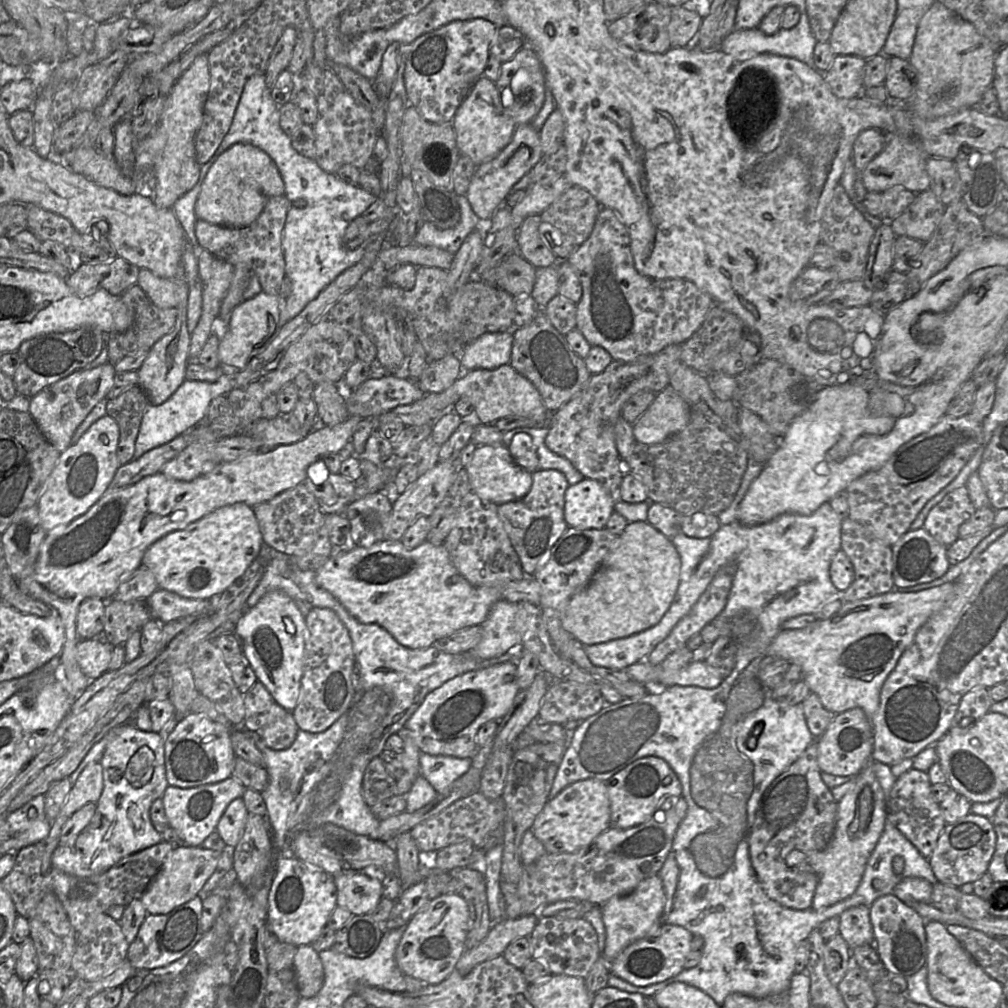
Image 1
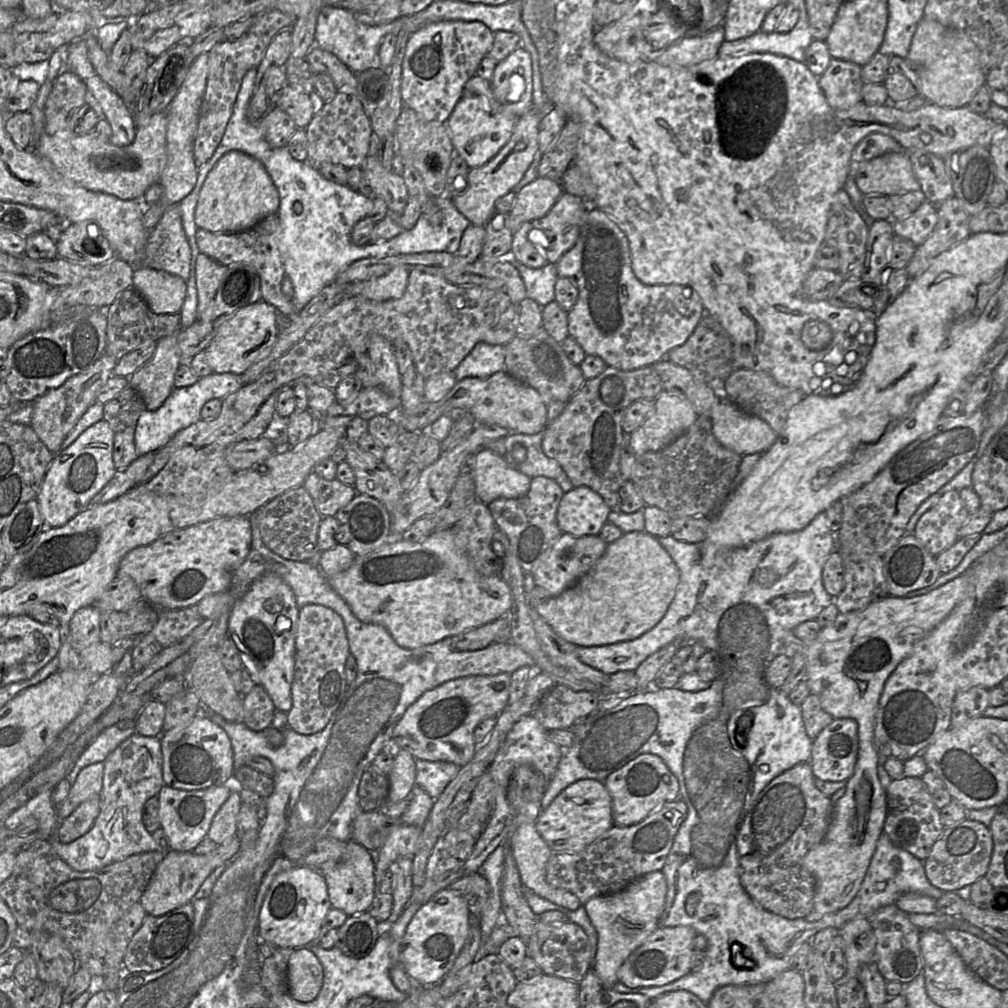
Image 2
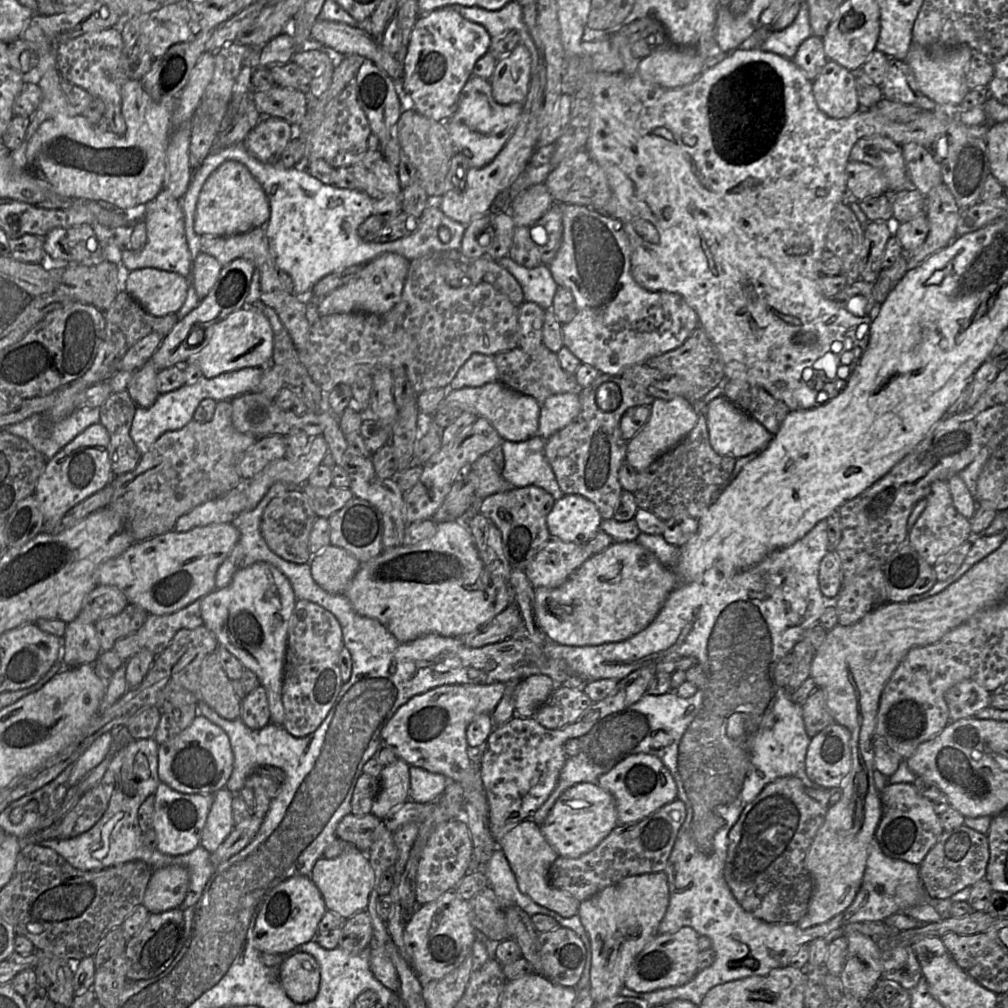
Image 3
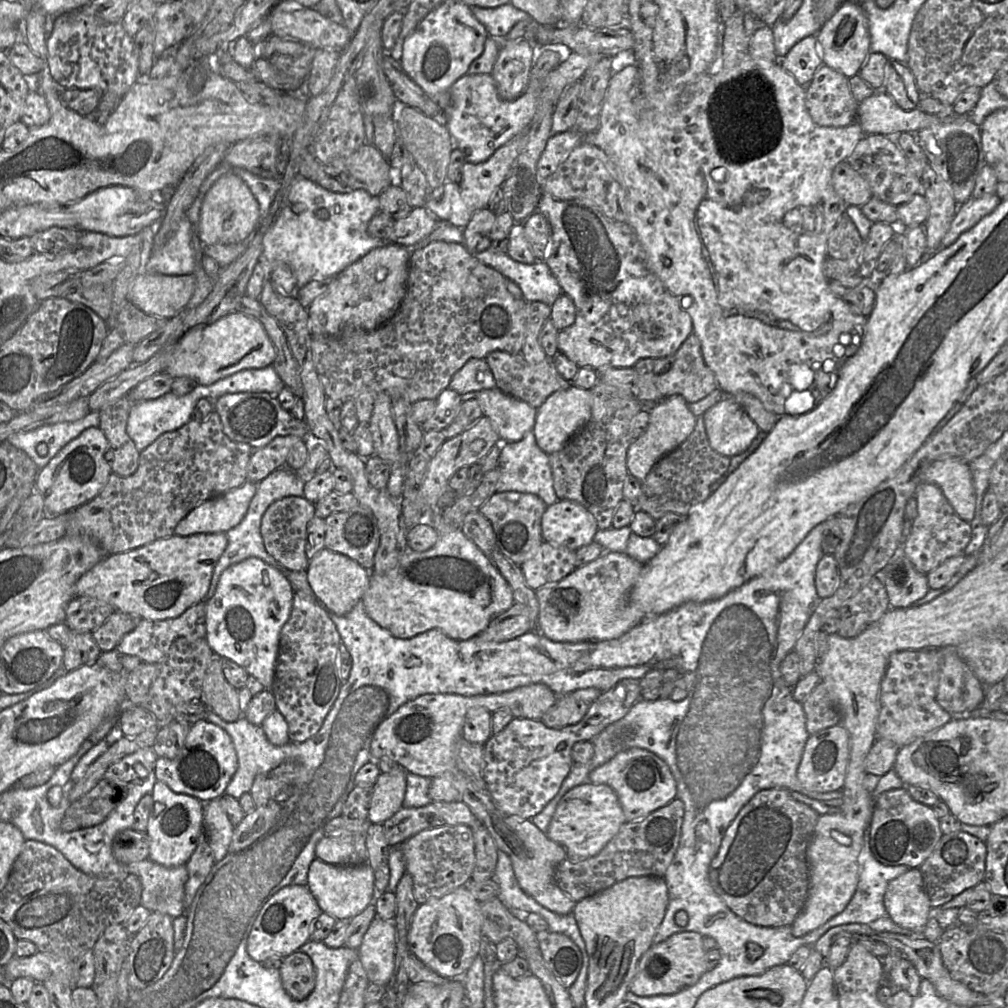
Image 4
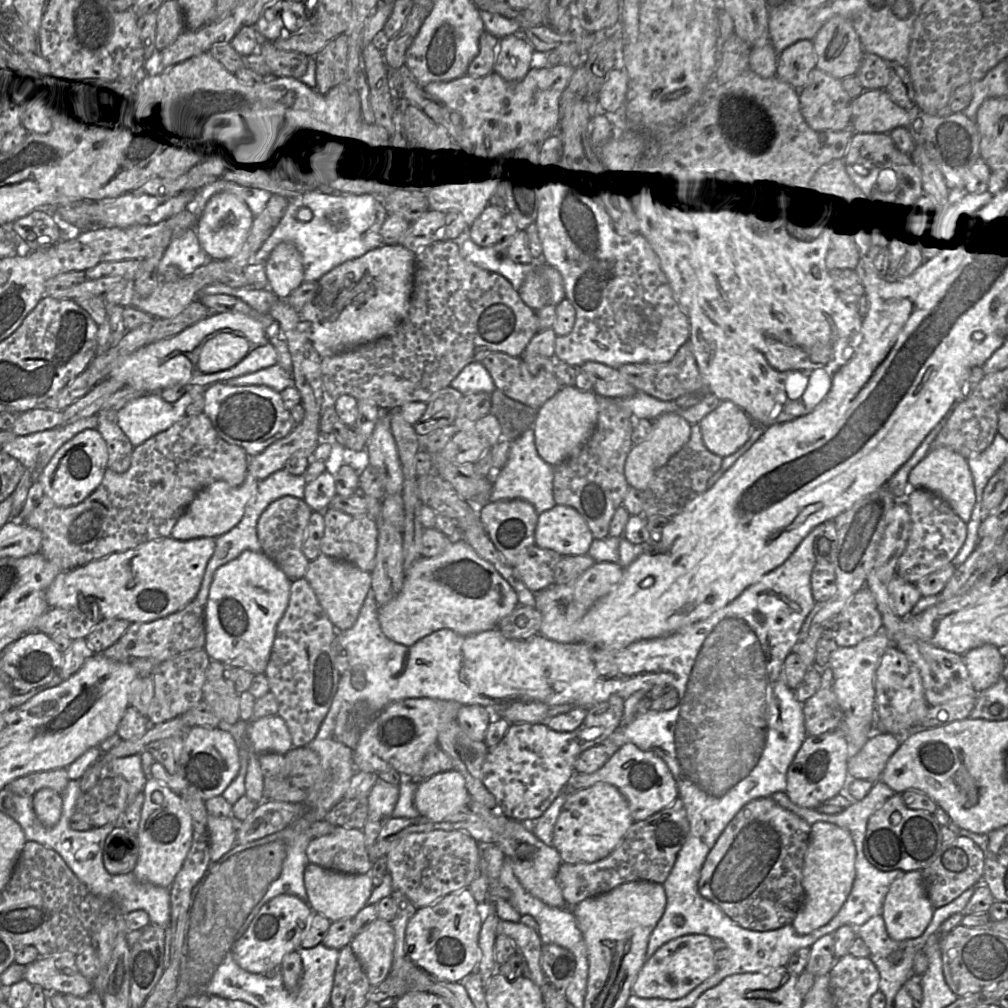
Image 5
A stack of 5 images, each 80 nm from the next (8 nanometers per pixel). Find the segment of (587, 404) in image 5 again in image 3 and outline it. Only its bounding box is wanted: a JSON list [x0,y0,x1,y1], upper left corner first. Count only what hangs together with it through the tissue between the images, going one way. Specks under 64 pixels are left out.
[536,391,580,440]

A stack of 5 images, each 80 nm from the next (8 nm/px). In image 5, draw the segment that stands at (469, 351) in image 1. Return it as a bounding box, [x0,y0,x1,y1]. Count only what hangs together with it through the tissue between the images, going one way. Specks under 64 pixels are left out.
[448,362,495,396]

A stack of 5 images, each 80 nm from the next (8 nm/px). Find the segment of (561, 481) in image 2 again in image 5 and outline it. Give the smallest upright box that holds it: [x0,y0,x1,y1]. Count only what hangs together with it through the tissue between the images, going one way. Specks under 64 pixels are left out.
[489,428,556,515]

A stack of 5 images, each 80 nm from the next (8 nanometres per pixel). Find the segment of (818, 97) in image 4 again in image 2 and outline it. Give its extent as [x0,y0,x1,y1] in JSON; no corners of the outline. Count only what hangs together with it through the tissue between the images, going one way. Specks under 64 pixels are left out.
[819,58,862,110]

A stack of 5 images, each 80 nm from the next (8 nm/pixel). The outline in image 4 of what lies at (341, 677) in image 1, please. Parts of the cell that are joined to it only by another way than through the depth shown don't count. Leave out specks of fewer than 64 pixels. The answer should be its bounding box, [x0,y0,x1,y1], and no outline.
[271,591,342,743]

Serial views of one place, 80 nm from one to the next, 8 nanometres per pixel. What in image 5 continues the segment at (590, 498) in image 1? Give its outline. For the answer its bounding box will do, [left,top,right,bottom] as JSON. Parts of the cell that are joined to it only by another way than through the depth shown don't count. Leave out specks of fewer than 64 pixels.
[535,505,593,557]

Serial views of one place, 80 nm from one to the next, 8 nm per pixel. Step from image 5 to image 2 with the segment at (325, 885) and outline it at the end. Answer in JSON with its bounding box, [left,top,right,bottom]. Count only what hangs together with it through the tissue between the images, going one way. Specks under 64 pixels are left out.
[317,840,375,916]

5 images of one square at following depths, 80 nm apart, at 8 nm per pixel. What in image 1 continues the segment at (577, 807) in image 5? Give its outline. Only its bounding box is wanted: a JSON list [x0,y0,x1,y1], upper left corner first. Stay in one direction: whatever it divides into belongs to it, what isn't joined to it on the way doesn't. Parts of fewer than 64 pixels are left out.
[532,779,610,854]

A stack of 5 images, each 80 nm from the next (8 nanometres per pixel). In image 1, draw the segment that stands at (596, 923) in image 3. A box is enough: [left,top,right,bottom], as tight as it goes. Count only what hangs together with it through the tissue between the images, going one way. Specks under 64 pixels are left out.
[599,874,665,965]

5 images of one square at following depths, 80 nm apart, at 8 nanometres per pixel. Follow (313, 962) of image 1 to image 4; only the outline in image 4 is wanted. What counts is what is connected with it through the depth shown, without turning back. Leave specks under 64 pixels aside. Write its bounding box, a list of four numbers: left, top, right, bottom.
[280,951,316,1001]

